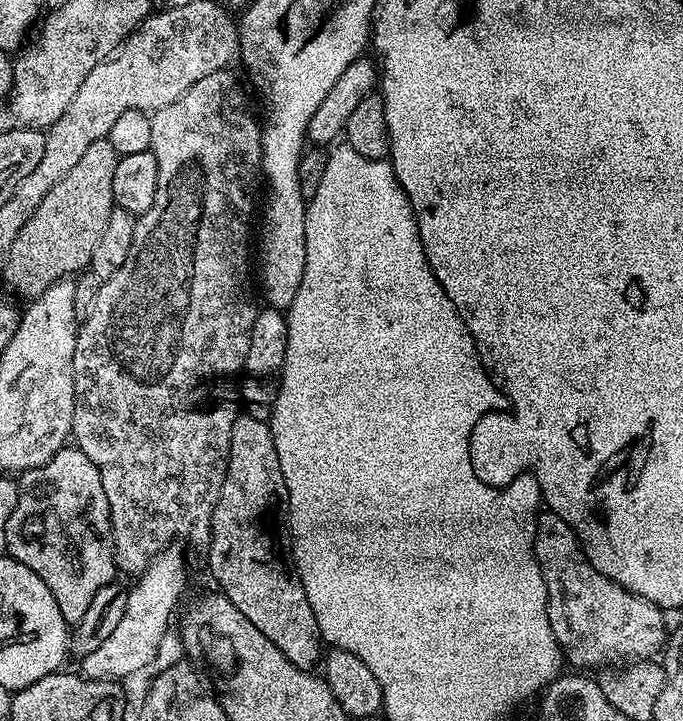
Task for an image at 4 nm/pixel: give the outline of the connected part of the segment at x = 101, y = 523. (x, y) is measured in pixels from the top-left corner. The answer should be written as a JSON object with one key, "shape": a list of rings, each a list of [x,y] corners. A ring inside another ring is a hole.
{"shape":[[[75,446],[59,448],[42,466],[19,477],[18,502],[6,526],[6,552],[34,570],[50,586],[62,618],[75,626],[86,606],[117,575],[112,546],[112,508],[102,490],[100,471]]]}

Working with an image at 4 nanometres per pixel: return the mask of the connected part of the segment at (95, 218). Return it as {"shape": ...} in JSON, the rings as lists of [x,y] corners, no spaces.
{"shape":[[[106,138],[90,142],[86,154],[42,198],[34,214],[26,218],[2,260],[4,280],[18,295],[40,296],[51,284],[75,277],[91,265],[102,230],[106,230],[106,218],[110,218],[114,207],[112,183],[117,159],[114,146]]]}

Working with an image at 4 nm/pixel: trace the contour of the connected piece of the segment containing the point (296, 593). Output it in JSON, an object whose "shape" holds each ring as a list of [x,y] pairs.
{"shape":[[[247,414],[237,415],[234,426],[230,430],[230,454],[228,455],[228,469],[226,478],[222,482],[222,490],[218,502],[212,511],[210,521],[210,537],[212,545],[208,548],[208,568],[216,579],[219,591],[294,666],[305,670],[312,670],[321,663],[322,648],[320,652],[320,627],[314,618],[314,610],[310,610],[310,602],[306,598],[306,590],[302,586],[300,576],[296,573],[296,565],[290,547],[290,521],[288,518],[288,491],[286,482],[282,478],[282,470],[278,462],[278,454],[274,446],[274,438],[268,420],[259,420]]]}

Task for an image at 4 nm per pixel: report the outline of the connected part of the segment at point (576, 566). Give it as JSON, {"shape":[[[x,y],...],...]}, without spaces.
{"shape":[[[544,510],[537,515],[536,518],[536,560],[540,563],[540,569],[544,571],[544,581],[546,582],[546,590],[548,591],[548,617],[550,618],[550,626],[554,638],[560,643],[560,651],[563,659],[568,660],[572,664],[577,664],[577,669],[592,670],[588,668],[596,668],[595,670],[603,669],[605,666],[614,666],[618,660],[619,662],[628,662],[633,658],[648,658],[651,657],[651,652],[656,647],[663,645],[666,640],[666,630],[664,634],[664,616],[665,613],[654,603],[646,598],[642,598],[637,592],[626,590],[620,584],[615,584],[610,578],[606,578],[599,572],[598,569],[588,560],[584,555],[584,549],[580,543],[580,539],[576,536],[576,531],[571,528],[558,513],[551,510]]]}

